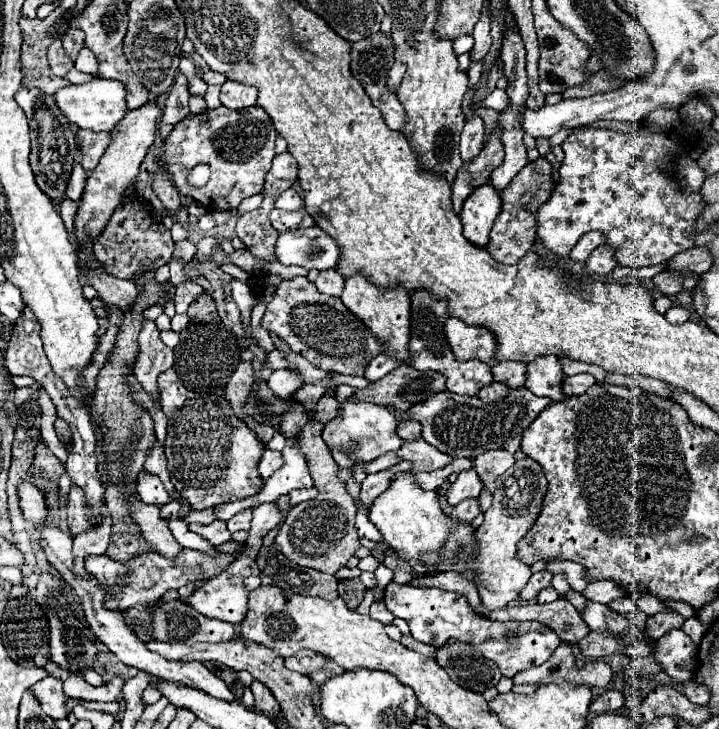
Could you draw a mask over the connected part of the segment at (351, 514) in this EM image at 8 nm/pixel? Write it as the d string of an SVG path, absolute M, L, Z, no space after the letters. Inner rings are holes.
M325 394L313 412L309 412L309 422L299 430L295 444L301 448L301 452L307 458L309 464L309 472L315 480L315 488L319 490L319 494L315 496L315 500L297 504L289 510L285 524L281 526L279 536L275 538L279 550L297 566L303 568L315 568L327 574L335 574L341 566L345 566L345 562L361 548L359 544L359 536L355 530L355 502L353 498L347 494L345 484L337 480L335 472L337 472L337 464L331 456L331 450L327 448L327 444L321 438L321 430L323 424L329 422L335 414L337 414L339 402L333 398L333 394Z

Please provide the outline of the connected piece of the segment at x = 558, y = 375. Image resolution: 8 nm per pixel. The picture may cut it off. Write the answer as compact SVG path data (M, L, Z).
M539 356L527 364L525 386L537 396L547 396L551 400L563 400L565 398L561 390L563 378L565 376L563 376L557 356Z

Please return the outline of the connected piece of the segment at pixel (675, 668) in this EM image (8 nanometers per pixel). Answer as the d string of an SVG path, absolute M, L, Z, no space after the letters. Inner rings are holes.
M671 630L655 644L655 658L661 662L663 670L673 678L675 684L691 680L697 656L695 656L697 644L683 632L683 630Z

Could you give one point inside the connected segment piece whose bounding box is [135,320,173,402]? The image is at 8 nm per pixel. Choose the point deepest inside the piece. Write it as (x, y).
(154, 357)

